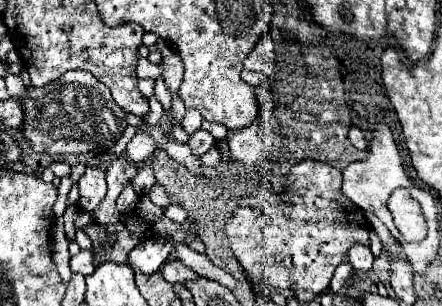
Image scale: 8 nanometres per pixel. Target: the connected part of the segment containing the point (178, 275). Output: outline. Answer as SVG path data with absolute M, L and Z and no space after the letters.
M180 261L164 263L162 265L162 275L164 275L166 281L180 283L180 285L186 285L188 281L194 281L196 279L196 273L190 267L186 267L184 263L180 263Z

